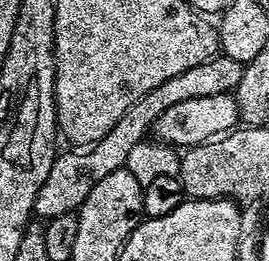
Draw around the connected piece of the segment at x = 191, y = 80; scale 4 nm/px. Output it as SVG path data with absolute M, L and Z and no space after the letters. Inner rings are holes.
M216 55L197 67L189 67L189 71L181 71L181 75L165 79L165 83L153 87L144 97L137 99L137 103L133 103L133 107L129 107L129 111L121 115L113 131L109 131L109 135L105 135L105 139L101 139L96 145L71 151L75 153L60 152L53 167L49 167L49 175L45 175L45 183L41 183L41 191L37 191L34 216L50 219L57 215L75 213L79 205L85 203L85 195L89 195L89 191L93 191L93 187L97 187L97 183L101 183L105 175L126 166L129 151L133 151L137 142L144 140L152 132L155 120L165 115L165 111L173 107L173 103L185 103L185 99L201 99L222 93L234 94L243 78L244 68L244 62L222 55Z

